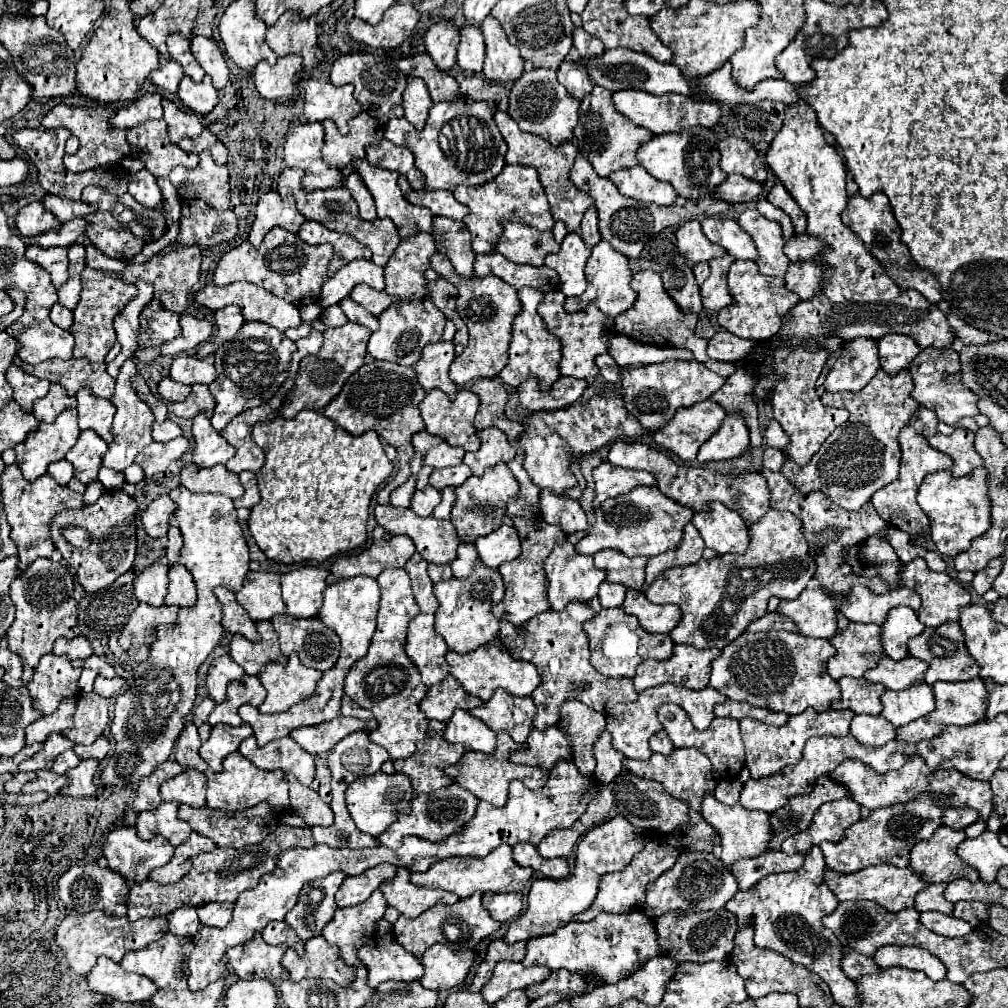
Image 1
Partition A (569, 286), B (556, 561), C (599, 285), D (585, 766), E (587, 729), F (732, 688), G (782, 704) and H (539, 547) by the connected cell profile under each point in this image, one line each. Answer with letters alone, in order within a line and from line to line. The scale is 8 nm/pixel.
A
B
C
D E
F G
H

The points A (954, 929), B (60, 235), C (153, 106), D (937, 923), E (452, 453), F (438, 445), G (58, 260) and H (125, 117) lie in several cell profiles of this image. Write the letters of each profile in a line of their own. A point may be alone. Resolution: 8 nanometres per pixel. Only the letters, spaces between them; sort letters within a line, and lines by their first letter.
A D
B
C H
E F
G

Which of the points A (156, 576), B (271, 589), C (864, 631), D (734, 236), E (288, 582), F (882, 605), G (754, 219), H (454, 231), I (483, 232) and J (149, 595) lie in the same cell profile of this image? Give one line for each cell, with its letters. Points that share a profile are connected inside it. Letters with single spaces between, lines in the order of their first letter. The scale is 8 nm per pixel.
A J
B
C
D
E
F
G
H
I

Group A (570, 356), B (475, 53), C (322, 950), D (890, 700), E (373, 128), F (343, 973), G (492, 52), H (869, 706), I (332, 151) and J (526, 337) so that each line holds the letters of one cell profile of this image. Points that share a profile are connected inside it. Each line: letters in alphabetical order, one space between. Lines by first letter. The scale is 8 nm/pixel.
A
B
C F
D
E I
G
H
J

